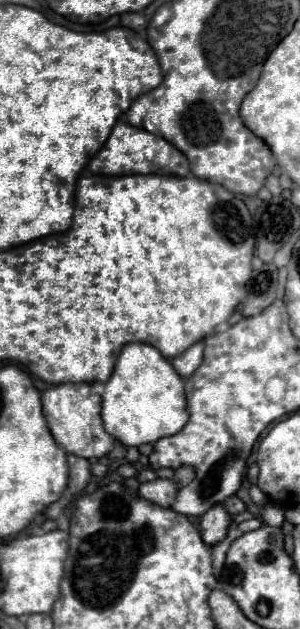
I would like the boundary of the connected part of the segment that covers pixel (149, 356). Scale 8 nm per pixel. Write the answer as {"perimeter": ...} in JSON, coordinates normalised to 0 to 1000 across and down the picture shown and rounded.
{"perimeter":[[[473,544],[420,547],[387,572],[367,604],[353,607],[340,630],[340,668],[360,690],[413,709],[513,706],[547,693],[600,687],[627,671],[613,601],[513,550]]]}

